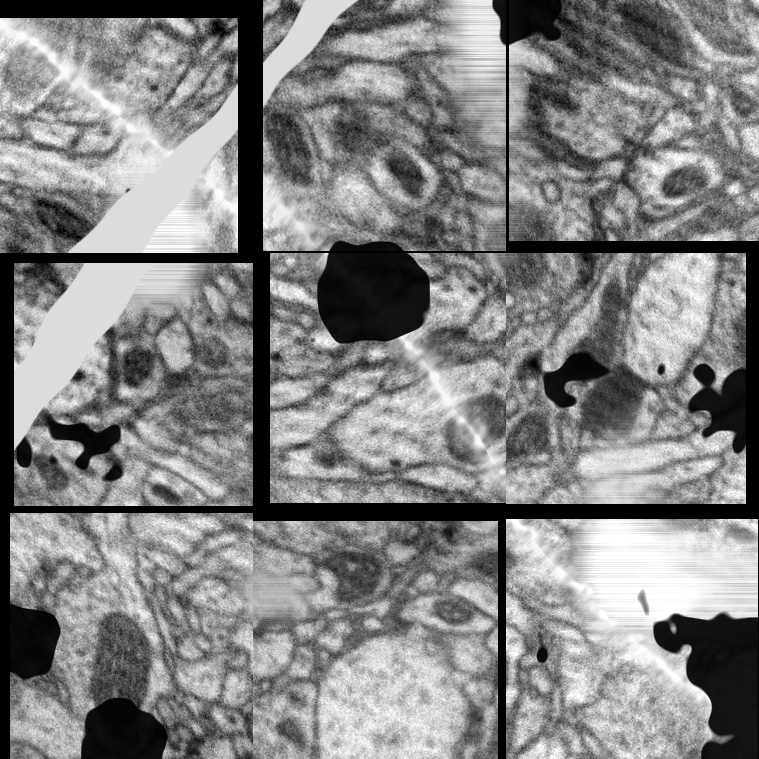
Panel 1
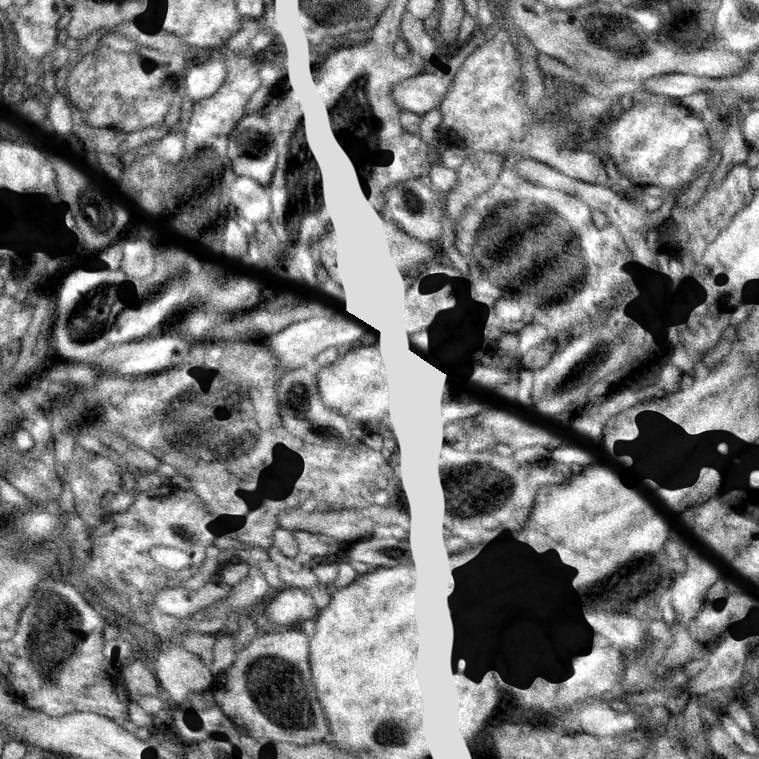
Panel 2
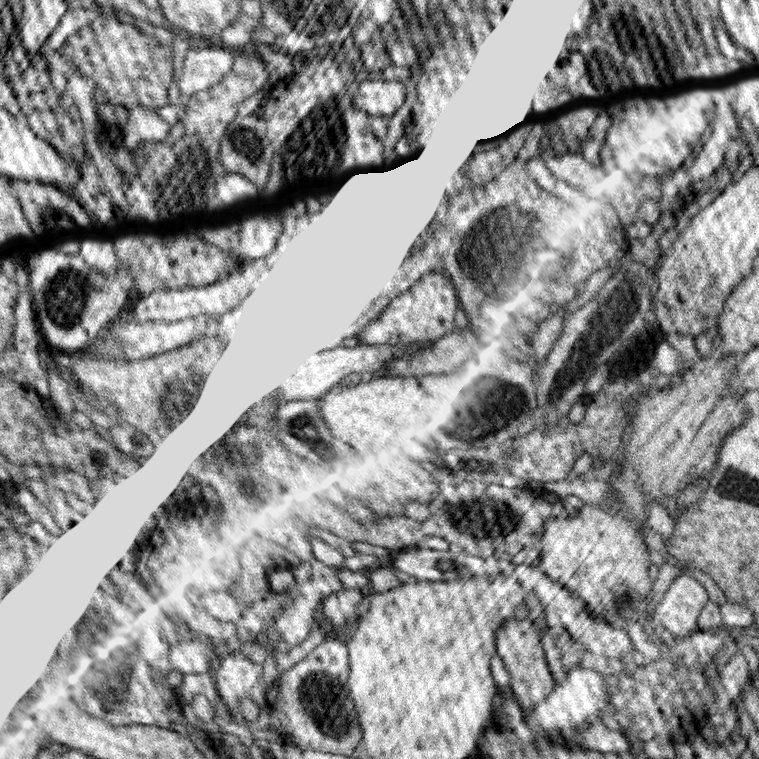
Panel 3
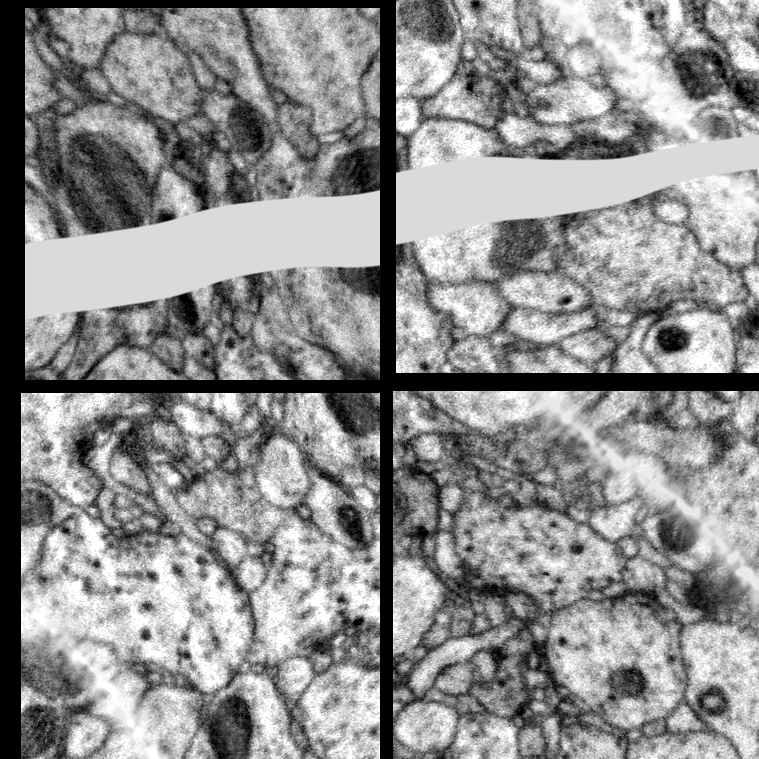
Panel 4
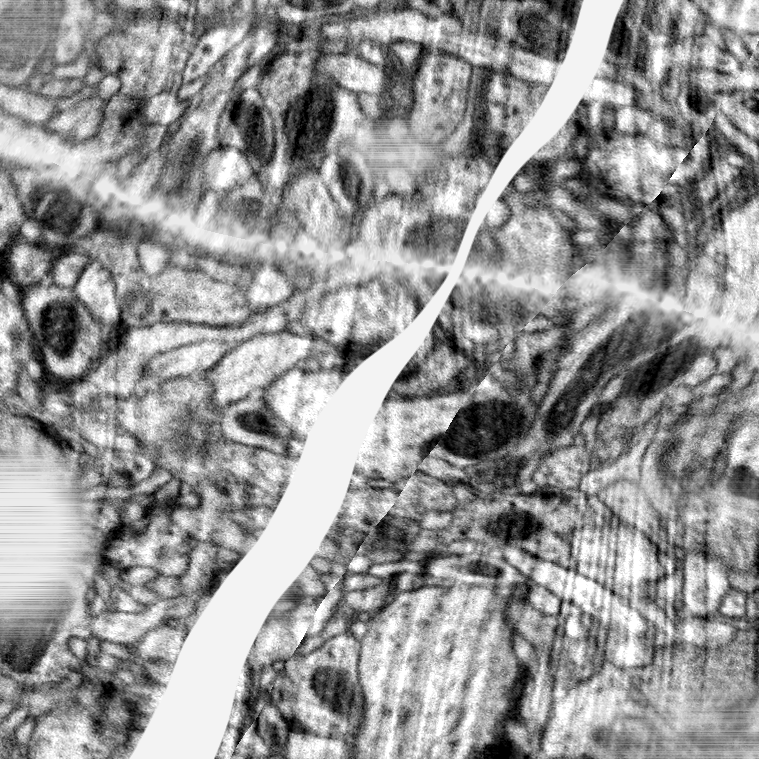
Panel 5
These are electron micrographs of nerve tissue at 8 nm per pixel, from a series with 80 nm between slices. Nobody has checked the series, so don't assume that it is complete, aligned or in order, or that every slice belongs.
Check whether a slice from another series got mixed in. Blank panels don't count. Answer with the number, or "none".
4

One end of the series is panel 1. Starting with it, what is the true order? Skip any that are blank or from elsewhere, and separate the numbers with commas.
1, 5, 3, 2

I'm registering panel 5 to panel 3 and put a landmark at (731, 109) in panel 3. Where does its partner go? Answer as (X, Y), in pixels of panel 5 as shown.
(720, 123)

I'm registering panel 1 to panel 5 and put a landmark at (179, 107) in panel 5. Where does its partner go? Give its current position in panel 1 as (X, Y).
(174, 125)

